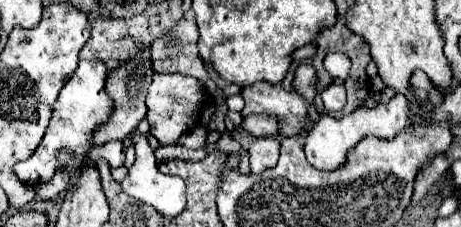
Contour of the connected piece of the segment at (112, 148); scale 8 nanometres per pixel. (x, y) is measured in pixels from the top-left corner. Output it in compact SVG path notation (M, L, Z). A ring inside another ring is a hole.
M108 142L108 144L104 144L104 146L91 149L86 156L84 156L80 168L86 164L86 162L96 162L100 158L108 160L108 164L110 164L112 168L122 166L122 164L124 164L124 144L122 144L122 142Z

